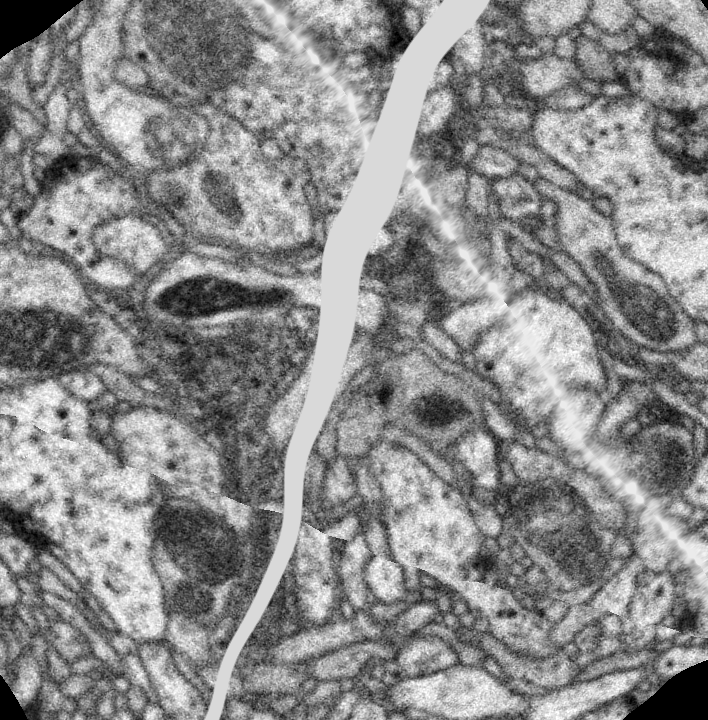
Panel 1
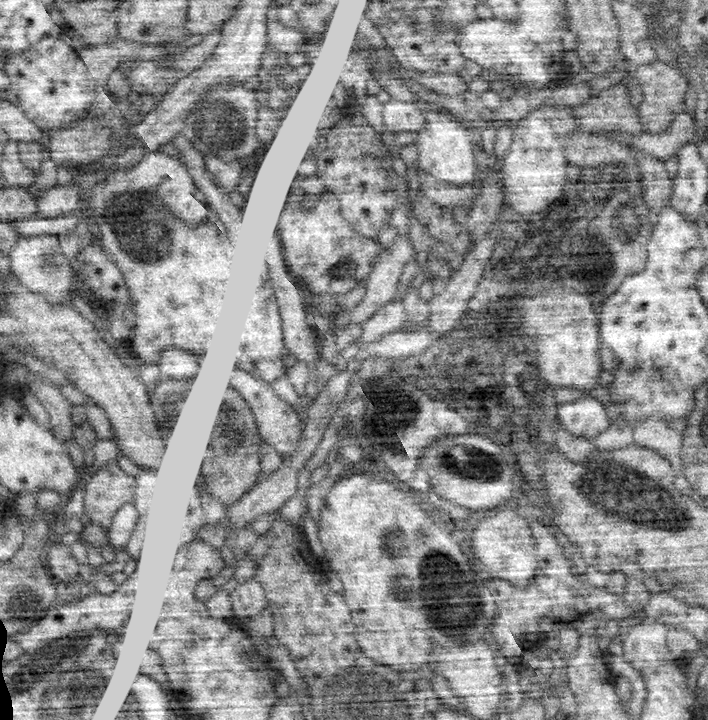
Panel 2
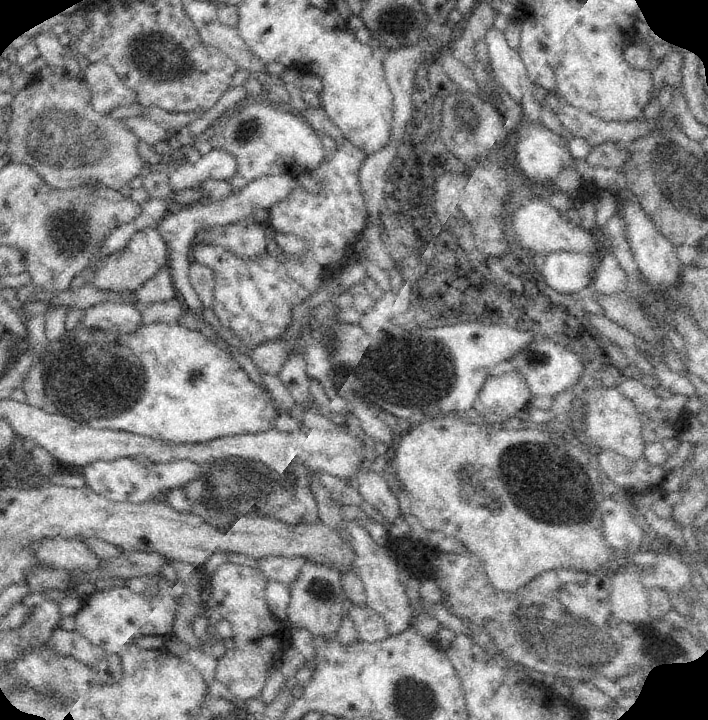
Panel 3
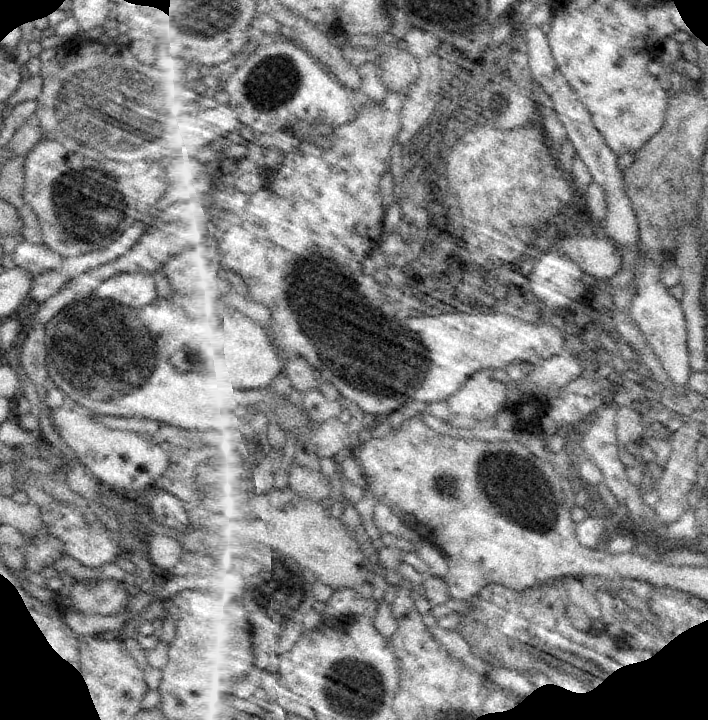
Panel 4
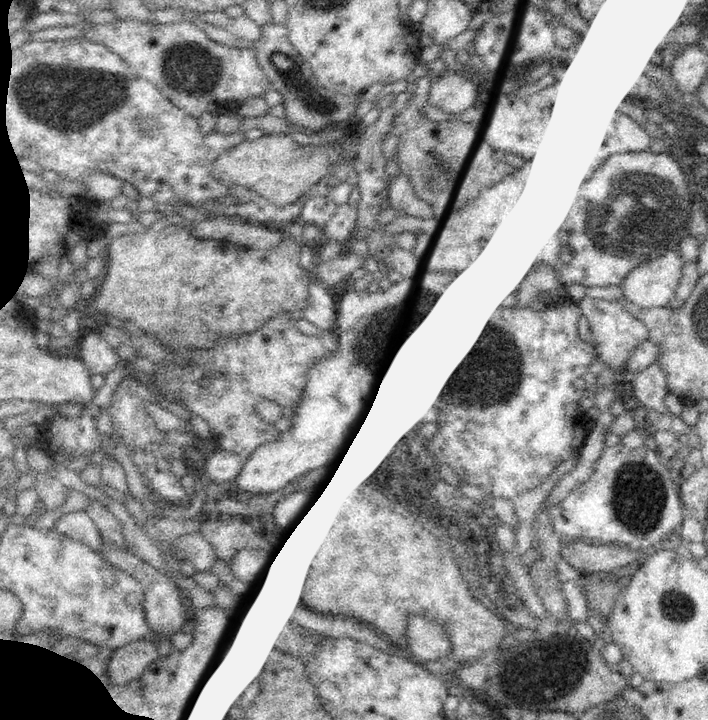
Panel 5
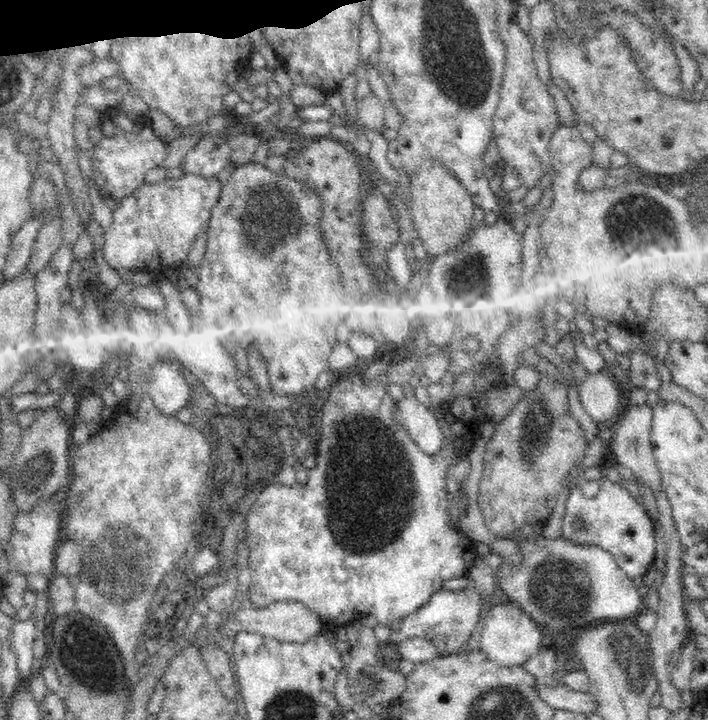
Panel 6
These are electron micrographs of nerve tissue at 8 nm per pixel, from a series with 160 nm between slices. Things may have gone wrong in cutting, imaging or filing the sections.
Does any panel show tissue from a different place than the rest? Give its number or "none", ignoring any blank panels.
none

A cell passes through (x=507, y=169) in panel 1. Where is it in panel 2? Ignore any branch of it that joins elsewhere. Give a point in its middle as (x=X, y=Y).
(x=103, y=490)

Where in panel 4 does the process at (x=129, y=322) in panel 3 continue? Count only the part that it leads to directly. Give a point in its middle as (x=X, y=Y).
(x=137, y=289)

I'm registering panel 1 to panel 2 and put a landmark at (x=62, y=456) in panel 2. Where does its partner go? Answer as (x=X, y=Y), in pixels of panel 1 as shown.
(x=565, y=153)

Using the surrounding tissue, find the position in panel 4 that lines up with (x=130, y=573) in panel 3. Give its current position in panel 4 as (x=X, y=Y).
(x=118, y=556)

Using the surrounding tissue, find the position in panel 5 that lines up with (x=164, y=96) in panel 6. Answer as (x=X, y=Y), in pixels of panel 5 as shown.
(x=27, y=385)

